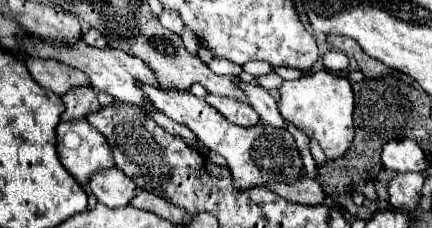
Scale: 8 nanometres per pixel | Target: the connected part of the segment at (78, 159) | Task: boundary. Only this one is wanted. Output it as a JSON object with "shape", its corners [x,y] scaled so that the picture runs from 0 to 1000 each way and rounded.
{"shape":[[[201,526],[141,535],[132,553],[132,667],[155,754],[197,825],[211,763],[266,728],[248,614]]]}

